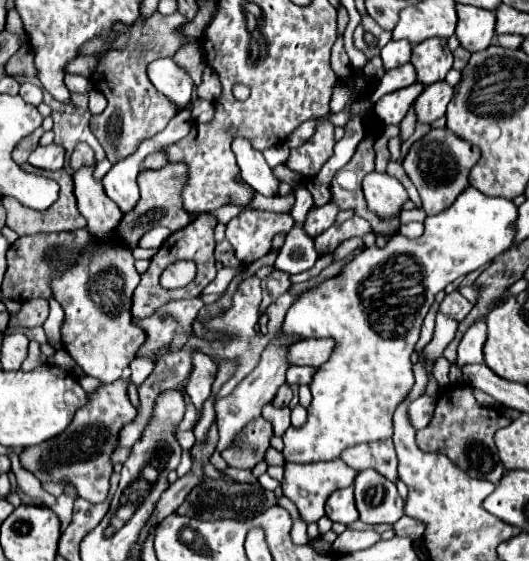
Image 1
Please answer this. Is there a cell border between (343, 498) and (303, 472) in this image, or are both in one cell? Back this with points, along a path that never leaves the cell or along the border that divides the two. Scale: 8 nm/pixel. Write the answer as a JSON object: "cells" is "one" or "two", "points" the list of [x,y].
{"cells":"two","points":[[325,514],[325,502],[328,500],[328,497],[338,489],[353,486]]}

